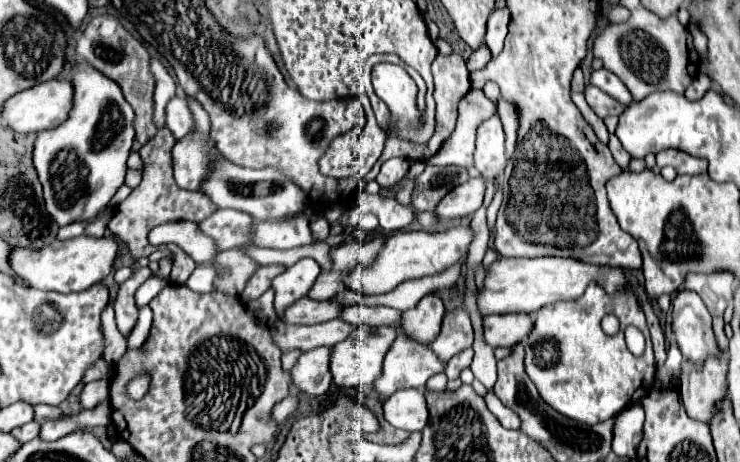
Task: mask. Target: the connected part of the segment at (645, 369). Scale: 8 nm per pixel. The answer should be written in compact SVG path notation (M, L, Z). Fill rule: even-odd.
M590 283L582 297L574 301L558 301L552 305L542 307L536 313L536 323L532 331L526 337L524 349L526 349L526 373L532 379L532 383L538 387L540 397L558 413L574 419L584 421L586 425L596 425L600 421L608 421L616 417L624 407L644 397L656 381L656 361L652 351L650 333L646 327L646 317L640 311L640 303L636 297L632 297L630 291L620 291L616 295L608 295L598 283ZM614 313L620 319L620 331L616 335L606 335L600 327L600 321L604 315ZM628 325L638 327L646 337L646 351L642 357L634 357L624 341L624 329Z

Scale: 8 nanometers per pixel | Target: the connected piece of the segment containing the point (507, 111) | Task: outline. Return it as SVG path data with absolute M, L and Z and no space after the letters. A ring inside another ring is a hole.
M500 99L498 101L498 115L504 123L504 131L506 131L506 149L508 149L508 157L512 157L514 147L516 147L516 111L512 109L512 105L508 105L508 101Z

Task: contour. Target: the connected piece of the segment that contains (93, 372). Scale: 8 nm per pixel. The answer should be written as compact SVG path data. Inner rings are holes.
M98 359L94 365L90 365L82 377L82 383L90 383L96 379L106 379L112 373L112 365L106 363L104 359Z

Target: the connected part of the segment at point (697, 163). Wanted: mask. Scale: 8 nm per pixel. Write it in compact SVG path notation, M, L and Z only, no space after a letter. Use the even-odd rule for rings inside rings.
M662 149L656 153L656 165L672 165L676 173L688 173L688 175L702 175L706 173L708 163L700 157L694 157L680 149Z

